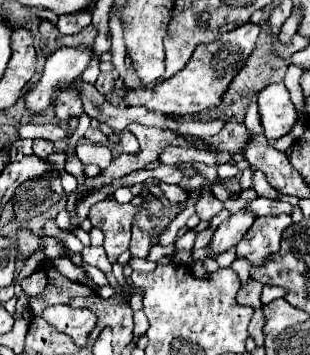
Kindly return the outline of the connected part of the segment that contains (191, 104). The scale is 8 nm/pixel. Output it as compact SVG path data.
M243 24L231 32L221 34L211 44L199 44L191 56L191 60L185 64L183 70L173 74L171 78L157 82L153 88L133 88L123 92L123 102L127 106L145 106L151 112L161 112L167 116L173 114L197 114L211 106L217 106L221 102L223 92L227 90L233 76L239 72L251 50L255 48L257 36L261 32L259 24Z

